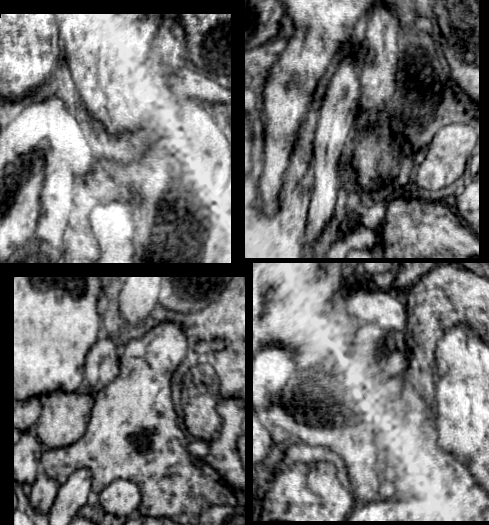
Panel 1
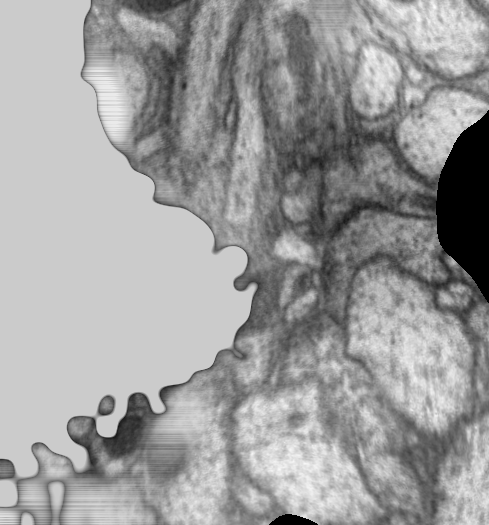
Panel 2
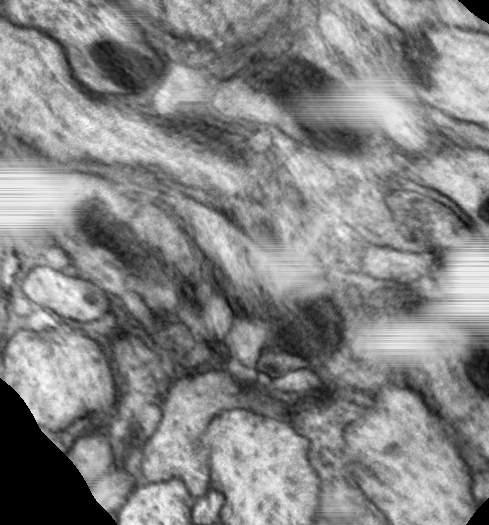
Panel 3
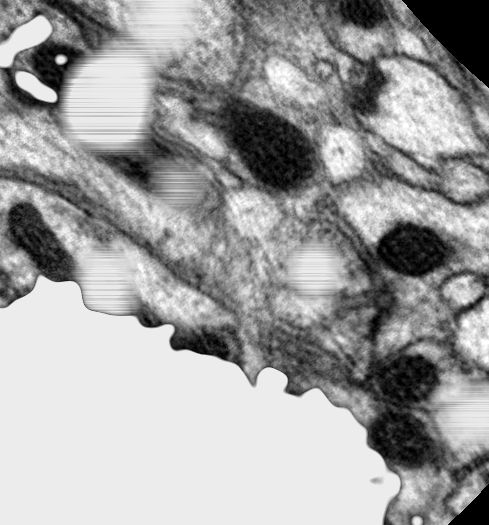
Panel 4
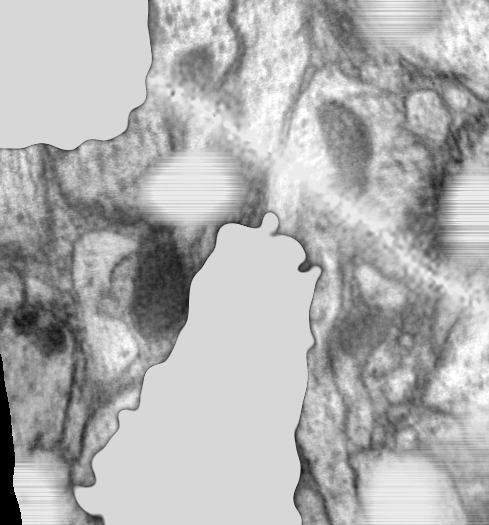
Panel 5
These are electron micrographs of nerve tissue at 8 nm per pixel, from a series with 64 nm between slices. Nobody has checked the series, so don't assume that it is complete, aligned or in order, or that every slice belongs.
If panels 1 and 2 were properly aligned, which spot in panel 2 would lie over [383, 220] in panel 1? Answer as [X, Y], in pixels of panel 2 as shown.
[317, 160]

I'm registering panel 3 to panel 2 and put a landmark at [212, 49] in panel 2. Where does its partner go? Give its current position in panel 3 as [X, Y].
[153, 149]

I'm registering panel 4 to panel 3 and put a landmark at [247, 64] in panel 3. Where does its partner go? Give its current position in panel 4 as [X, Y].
[182, 87]

